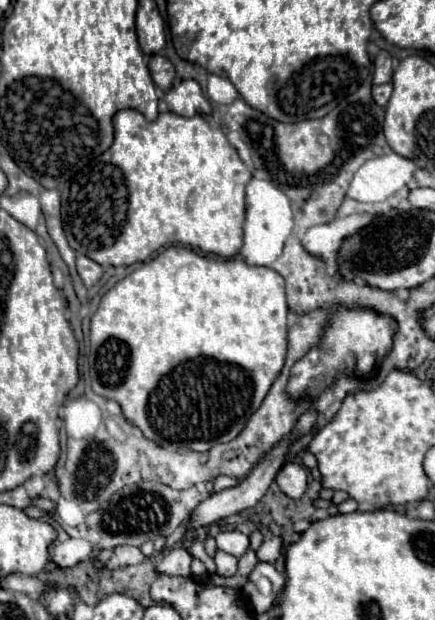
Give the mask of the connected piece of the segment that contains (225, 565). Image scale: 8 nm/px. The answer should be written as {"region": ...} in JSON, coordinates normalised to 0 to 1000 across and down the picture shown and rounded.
{"region":[[[499,887],[494,894],[494,910],[499,910],[499,923],[503,926],[540,926],[545,919],[545,900],[536,894],[522,894],[522,890],[508,890]]]}

